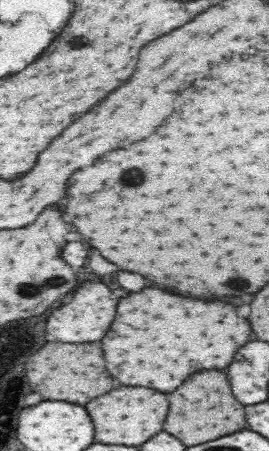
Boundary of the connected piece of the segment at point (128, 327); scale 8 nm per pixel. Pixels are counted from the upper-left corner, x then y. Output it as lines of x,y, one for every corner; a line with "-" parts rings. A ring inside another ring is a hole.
144,288
122,298
112,328
102,338
108,372
124,386
174,392
192,372
226,368
236,350
250,342
252,330
248,320
236,314
234,306
243,305
240,297
217,298
223,301
222,306
206,306
204,302
180,298
158,288

